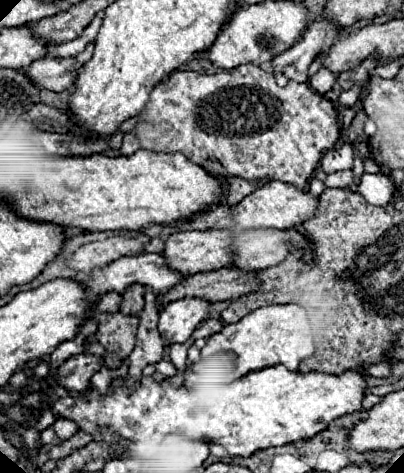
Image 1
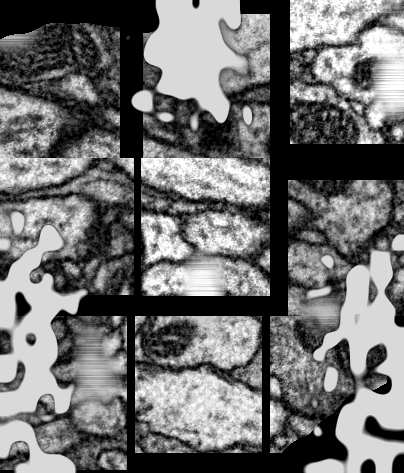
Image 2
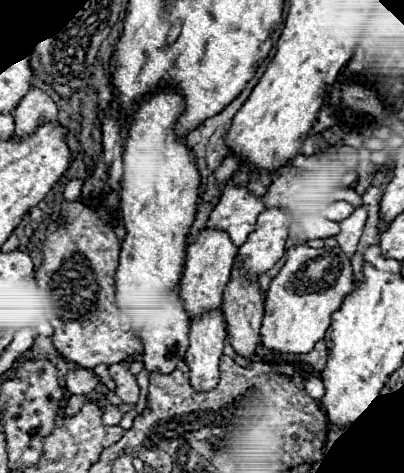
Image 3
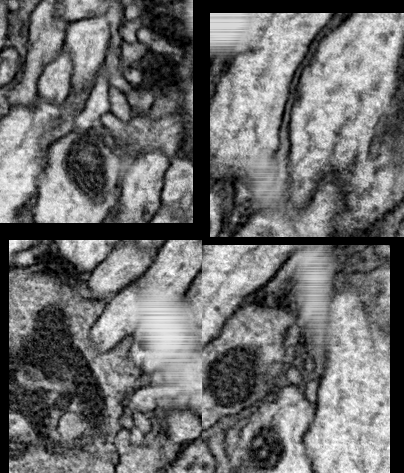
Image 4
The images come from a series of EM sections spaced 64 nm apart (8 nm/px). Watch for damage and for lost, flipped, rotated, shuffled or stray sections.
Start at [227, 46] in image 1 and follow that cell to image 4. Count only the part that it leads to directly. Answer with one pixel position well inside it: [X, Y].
[270, 469]

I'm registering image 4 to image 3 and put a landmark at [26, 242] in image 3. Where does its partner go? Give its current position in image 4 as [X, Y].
[302, 377]

